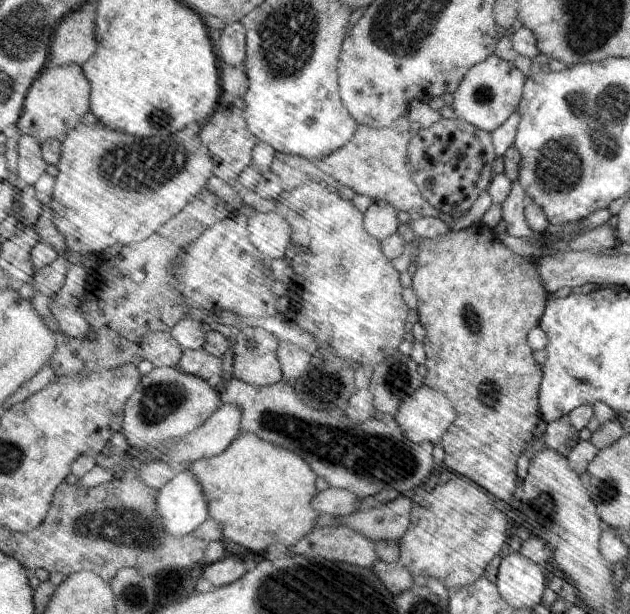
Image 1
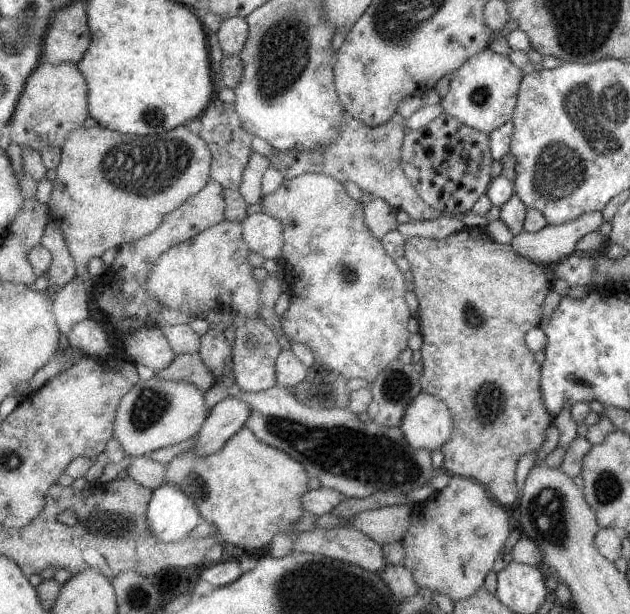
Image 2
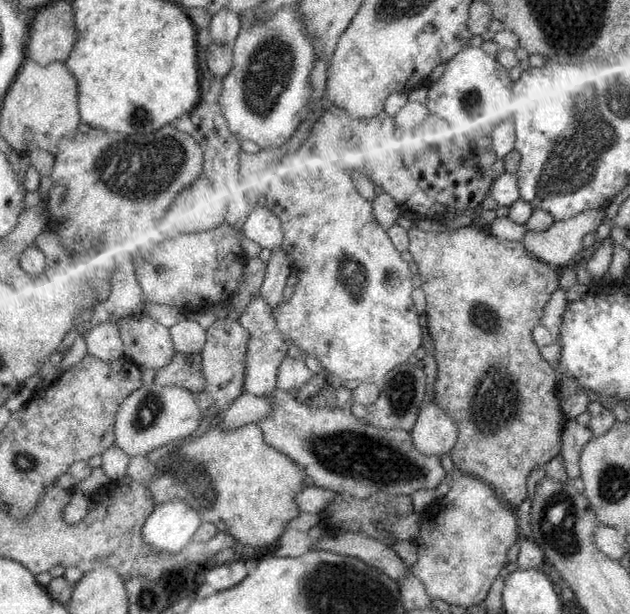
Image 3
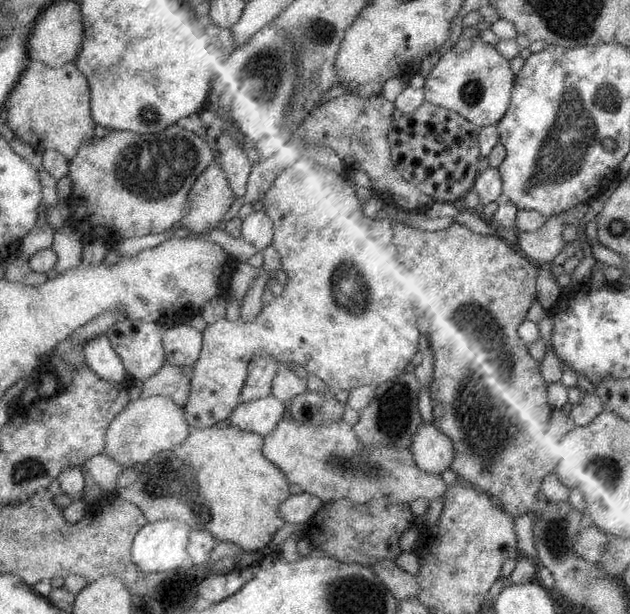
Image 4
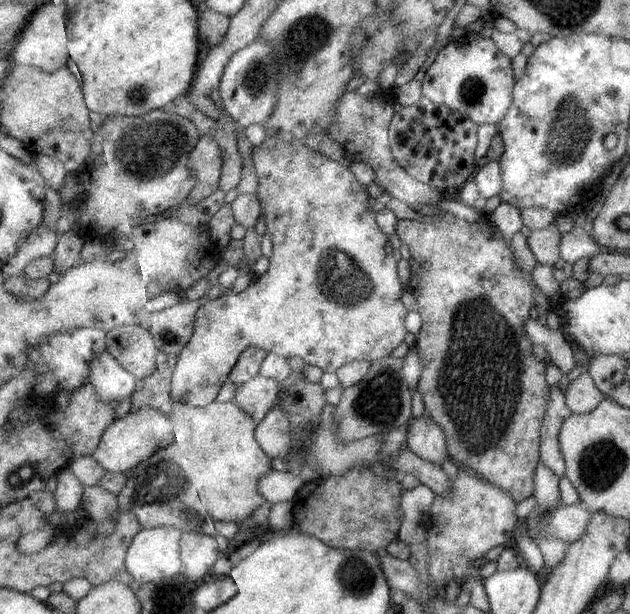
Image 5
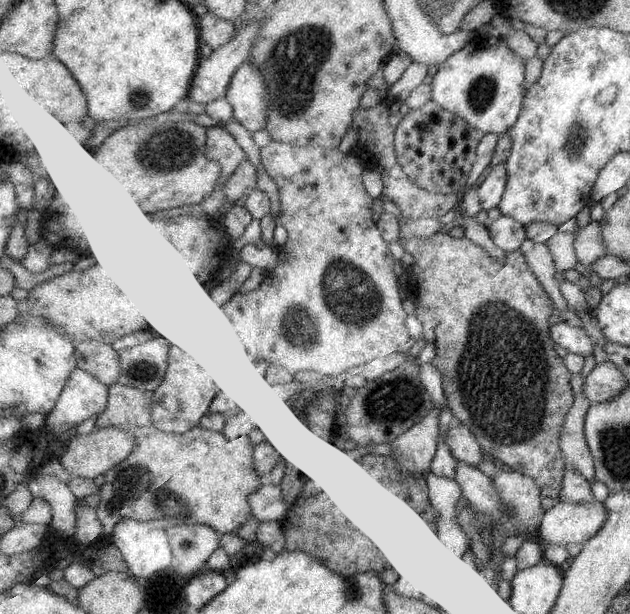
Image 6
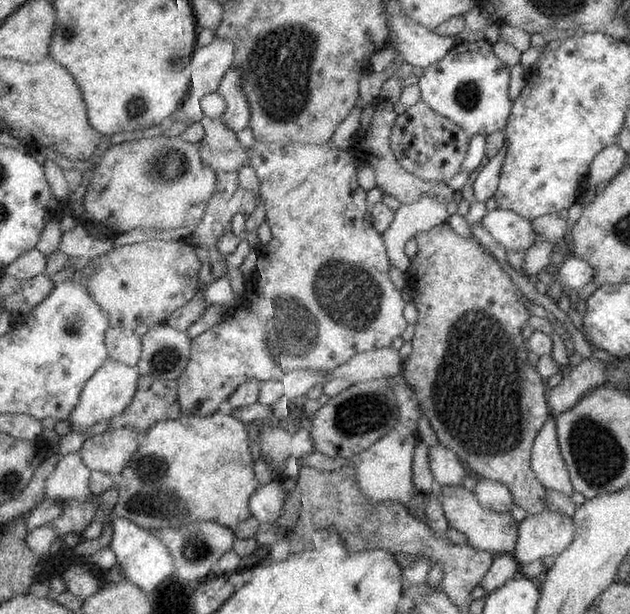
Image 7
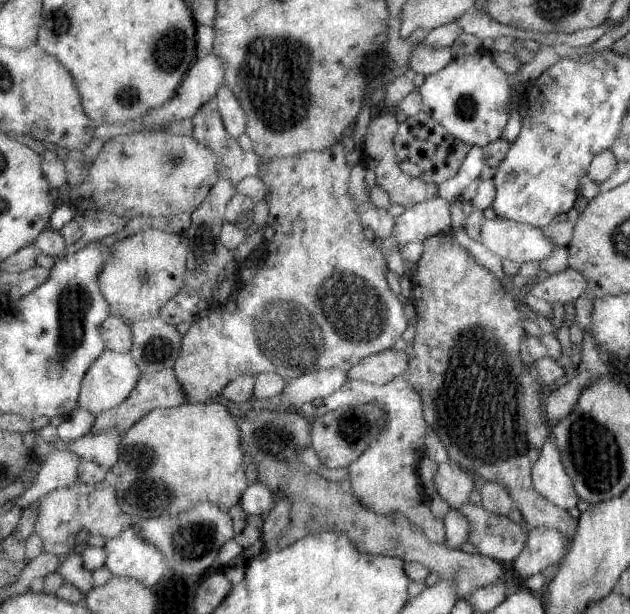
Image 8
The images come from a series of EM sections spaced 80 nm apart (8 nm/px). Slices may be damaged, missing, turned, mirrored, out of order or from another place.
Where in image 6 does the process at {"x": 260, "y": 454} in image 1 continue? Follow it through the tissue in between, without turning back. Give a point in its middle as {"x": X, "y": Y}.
{"x": 192, "y": 472}

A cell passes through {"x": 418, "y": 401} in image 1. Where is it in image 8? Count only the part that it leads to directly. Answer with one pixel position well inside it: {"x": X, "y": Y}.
{"x": 453, "y": 484}

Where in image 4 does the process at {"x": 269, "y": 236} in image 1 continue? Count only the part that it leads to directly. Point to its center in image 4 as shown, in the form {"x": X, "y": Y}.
{"x": 258, "y": 229}

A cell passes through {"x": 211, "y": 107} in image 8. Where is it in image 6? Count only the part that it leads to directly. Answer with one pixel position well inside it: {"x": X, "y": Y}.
{"x": 224, "y": 149}

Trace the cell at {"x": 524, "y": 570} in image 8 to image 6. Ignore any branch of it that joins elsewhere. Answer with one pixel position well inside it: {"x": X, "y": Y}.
{"x": 565, "y": 523}

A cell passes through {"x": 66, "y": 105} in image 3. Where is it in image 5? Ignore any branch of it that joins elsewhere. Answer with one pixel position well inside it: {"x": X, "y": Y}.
{"x": 51, "y": 112}

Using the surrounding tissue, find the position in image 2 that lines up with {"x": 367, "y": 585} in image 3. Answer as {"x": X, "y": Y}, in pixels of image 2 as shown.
{"x": 359, "y": 588}

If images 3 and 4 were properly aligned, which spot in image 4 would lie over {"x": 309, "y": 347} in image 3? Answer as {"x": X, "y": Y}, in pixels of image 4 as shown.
{"x": 306, "y": 356}

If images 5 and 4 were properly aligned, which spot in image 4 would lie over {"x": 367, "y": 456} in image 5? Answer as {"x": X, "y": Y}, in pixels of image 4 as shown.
{"x": 376, "y": 473}

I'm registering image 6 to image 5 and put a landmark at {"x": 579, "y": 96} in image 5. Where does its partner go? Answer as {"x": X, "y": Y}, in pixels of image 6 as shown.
{"x": 594, "y": 96}

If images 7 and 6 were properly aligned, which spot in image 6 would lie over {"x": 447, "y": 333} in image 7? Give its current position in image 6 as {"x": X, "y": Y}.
{"x": 466, "y": 329}

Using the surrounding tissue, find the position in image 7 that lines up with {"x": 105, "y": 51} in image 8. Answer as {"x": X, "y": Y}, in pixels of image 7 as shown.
{"x": 107, "y": 60}

